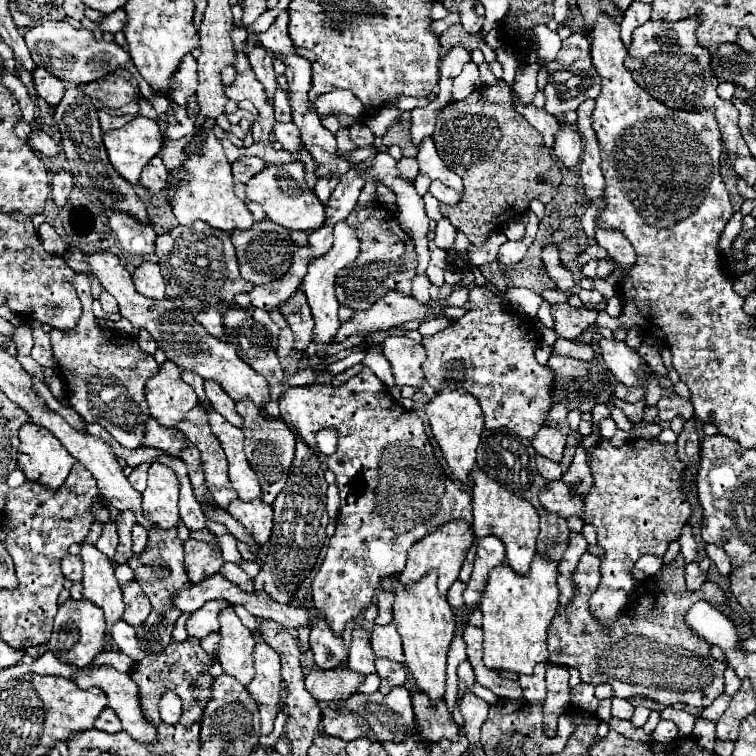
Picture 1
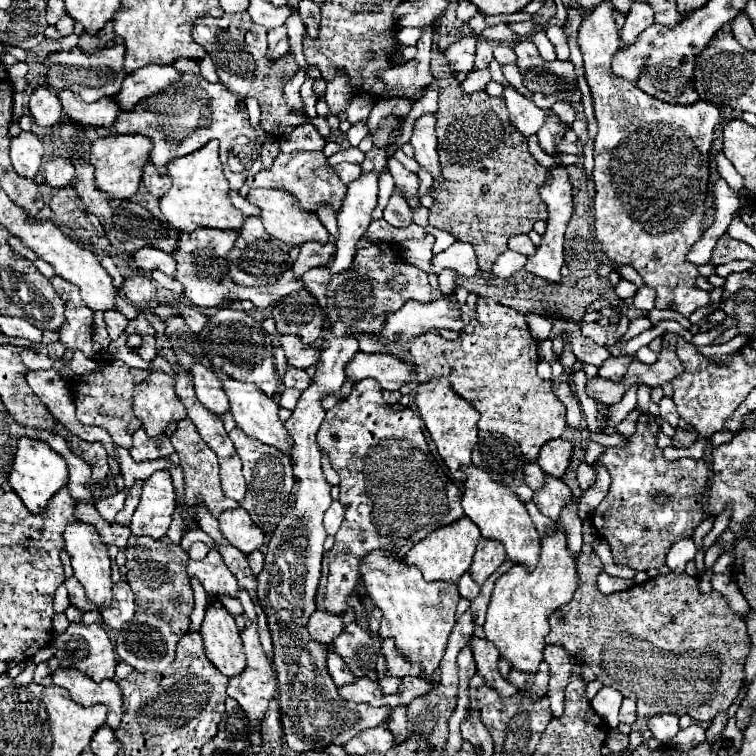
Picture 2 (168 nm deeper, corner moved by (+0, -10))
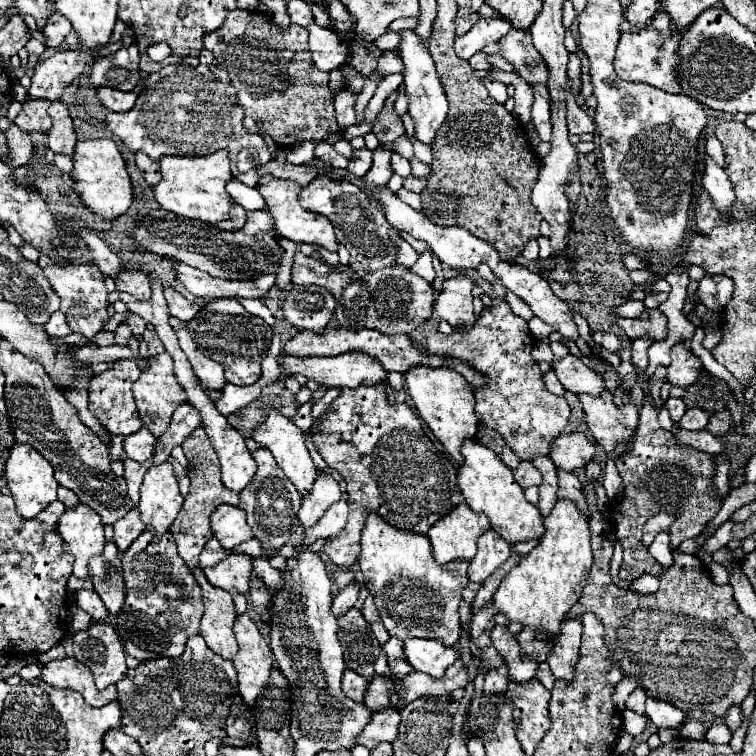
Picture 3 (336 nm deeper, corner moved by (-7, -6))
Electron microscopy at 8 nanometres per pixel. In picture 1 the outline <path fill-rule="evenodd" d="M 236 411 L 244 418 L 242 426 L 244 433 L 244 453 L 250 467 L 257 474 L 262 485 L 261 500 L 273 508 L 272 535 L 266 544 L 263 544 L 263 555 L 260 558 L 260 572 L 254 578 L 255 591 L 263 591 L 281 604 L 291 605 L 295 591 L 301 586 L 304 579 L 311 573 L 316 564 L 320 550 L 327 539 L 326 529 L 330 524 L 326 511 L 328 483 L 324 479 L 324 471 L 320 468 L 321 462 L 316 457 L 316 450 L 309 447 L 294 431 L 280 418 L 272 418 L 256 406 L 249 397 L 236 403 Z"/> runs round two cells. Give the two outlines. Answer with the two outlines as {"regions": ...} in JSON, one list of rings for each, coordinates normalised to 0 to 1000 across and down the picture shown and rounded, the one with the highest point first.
{"regions":[[[[329,525],[312,533],[312,544],[323,553],[324,562],[319,566],[324,579],[323,599],[331,618],[344,634],[347,642],[345,661],[358,668],[380,638],[381,623],[390,603],[393,575],[373,554],[353,550],[348,541],[339,537]]],[[[392,578],[390,603],[381,623],[381,634],[376,646],[360,665],[361,700],[360,708],[352,720],[348,720],[348,734],[344,738],[344,757],[336,765],[337,782],[348,782],[372,799],[385,800],[390,782],[398,775],[402,766],[411,758],[418,746],[423,728],[433,713],[431,700],[437,693],[431,676],[434,639],[429,634],[429,623],[423,619],[425,611],[418,604],[418,595],[409,591],[397,578]]]]}

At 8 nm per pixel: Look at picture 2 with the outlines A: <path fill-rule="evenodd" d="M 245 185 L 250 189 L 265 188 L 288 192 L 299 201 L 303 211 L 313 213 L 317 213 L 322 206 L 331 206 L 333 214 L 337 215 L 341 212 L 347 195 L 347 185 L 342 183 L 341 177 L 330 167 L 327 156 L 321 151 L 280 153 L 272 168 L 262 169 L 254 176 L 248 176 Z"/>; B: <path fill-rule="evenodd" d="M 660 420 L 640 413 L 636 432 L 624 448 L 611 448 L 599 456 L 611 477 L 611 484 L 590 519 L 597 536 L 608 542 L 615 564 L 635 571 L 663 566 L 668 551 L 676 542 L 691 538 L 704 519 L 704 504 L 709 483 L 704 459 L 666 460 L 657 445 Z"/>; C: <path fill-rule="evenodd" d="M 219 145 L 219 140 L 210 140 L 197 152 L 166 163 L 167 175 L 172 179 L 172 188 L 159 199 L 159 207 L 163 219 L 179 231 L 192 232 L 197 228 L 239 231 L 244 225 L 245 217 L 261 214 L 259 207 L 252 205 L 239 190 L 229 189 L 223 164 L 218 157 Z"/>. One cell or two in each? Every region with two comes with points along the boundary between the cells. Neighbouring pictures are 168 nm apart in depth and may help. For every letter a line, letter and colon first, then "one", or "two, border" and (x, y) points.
A: one
B: one
C: two, border (229, 189), (229, 200), (244, 217)

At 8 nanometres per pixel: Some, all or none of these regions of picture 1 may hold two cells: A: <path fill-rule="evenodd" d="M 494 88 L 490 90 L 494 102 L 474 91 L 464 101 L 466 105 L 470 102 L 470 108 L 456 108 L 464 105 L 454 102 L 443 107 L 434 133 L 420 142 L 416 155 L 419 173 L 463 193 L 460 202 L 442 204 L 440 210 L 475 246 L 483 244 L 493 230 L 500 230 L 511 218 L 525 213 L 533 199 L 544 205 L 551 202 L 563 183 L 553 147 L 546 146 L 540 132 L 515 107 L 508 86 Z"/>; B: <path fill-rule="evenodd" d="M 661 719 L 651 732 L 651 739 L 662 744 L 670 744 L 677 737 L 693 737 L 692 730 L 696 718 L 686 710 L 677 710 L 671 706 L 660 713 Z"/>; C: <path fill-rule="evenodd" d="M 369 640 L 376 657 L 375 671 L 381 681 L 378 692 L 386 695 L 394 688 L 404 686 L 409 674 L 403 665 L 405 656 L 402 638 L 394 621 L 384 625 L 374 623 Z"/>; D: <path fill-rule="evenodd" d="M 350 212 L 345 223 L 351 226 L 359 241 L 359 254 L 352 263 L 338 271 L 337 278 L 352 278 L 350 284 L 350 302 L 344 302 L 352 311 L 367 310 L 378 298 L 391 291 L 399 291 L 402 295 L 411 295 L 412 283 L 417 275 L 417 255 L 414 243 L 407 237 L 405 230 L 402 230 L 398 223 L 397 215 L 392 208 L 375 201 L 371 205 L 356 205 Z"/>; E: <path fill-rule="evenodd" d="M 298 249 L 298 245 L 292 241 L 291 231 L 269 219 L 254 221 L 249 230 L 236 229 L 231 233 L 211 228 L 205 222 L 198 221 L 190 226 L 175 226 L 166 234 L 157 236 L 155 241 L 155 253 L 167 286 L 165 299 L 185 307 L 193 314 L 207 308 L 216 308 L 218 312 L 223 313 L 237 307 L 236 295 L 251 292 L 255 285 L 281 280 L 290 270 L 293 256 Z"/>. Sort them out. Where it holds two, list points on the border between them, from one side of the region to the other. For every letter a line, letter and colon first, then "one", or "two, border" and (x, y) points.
A: two, border (431, 136), (437, 155), (462, 181), (463, 193)
B: two, border (661, 719), (672, 721), (678, 729), (679, 736)
C: two, border (376, 657), (394, 659), (402, 663)
D: one
E: two, border (231, 233), (230, 241), (234, 246), (234, 256), (237, 261), (239, 274), (254, 285)

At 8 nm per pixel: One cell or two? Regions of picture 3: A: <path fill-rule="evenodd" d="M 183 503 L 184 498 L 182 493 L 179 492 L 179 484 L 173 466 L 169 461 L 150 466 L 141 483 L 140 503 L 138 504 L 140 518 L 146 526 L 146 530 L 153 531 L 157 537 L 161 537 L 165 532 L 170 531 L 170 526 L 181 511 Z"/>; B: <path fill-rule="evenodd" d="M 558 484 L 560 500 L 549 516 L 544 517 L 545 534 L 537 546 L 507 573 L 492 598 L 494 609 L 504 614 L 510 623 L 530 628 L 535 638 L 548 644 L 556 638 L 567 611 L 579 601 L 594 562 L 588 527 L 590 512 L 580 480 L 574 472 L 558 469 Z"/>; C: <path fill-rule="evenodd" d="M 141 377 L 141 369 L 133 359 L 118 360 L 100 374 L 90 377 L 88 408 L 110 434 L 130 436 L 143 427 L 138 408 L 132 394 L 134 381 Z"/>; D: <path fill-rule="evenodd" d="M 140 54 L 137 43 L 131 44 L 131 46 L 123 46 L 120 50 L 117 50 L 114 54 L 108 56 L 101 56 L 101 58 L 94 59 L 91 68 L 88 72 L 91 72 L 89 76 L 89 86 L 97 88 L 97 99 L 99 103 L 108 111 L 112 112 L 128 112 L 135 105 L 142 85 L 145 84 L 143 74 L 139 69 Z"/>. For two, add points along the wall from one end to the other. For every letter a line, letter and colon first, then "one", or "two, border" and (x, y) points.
A: one
B: two, border (560, 499), (570, 499), (587, 517)
C: one
D: two, border (142, 78), (128, 91), (108, 86), (97, 88)

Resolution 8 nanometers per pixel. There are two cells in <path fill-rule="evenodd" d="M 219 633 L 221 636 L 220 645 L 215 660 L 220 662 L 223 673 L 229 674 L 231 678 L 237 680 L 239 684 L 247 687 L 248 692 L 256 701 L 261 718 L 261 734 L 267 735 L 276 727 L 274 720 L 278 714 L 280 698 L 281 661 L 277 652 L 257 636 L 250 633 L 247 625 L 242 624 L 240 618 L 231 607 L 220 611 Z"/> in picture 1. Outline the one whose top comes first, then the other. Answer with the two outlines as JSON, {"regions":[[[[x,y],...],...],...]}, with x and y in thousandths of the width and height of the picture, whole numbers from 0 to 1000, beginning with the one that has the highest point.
{"regions":[[[[307,802],[291,808],[290,823],[292,847],[284,873],[291,876],[295,890],[329,909],[337,894],[335,862],[341,844],[320,825]]],[[[344,845],[336,857],[335,872],[337,894],[327,911],[341,933],[345,971],[353,972],[365,962],[362,952],[370,939],[372,874],[368,864]]]]}

